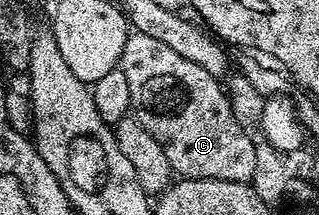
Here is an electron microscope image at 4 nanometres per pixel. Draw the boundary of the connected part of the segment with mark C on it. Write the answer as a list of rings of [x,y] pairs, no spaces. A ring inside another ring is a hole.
[[[139,34],[129,35],[119,68],[130,82],[131,111],[138,123],[166,150],[166,158],[177,177],[189,180],[225,180],[249,183],[256,169],[254,142],[242,130],[238,118],[234,118],[231,99],[221,81],[212,77],[199,65],[182,58],[157,38]]]

